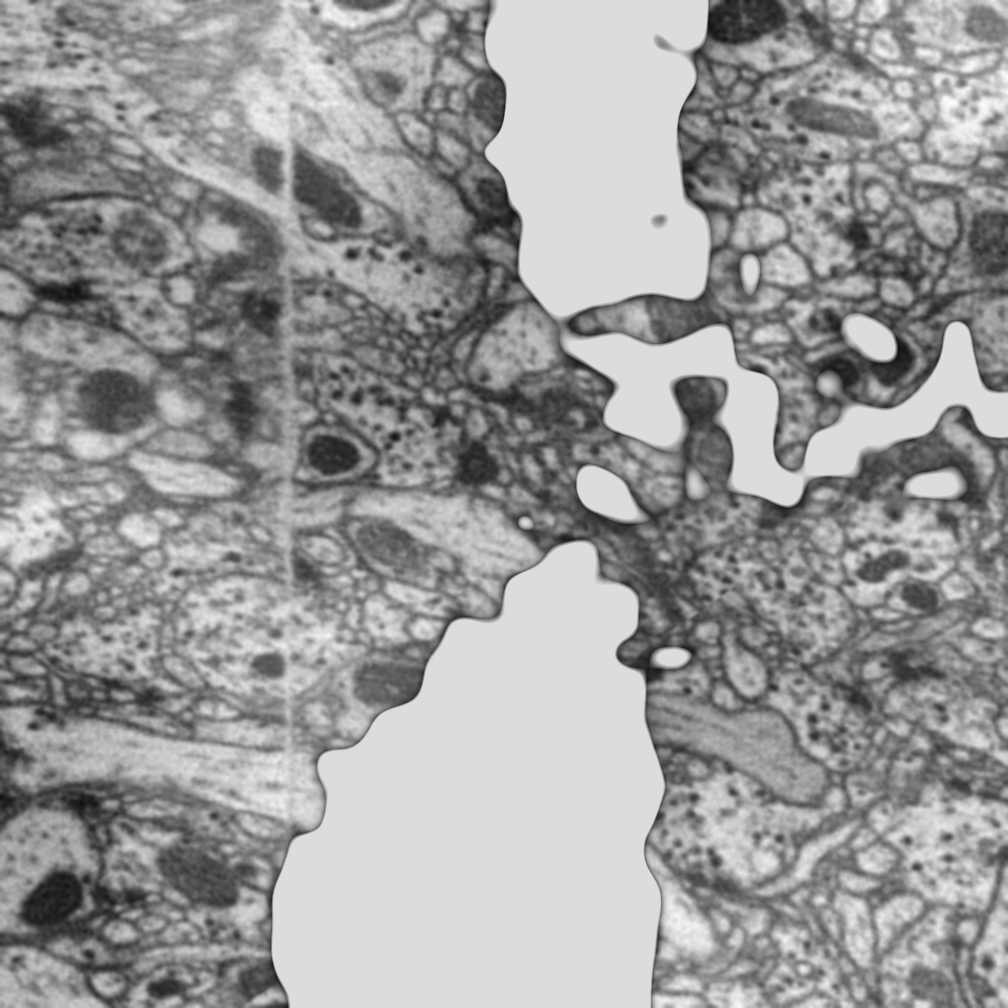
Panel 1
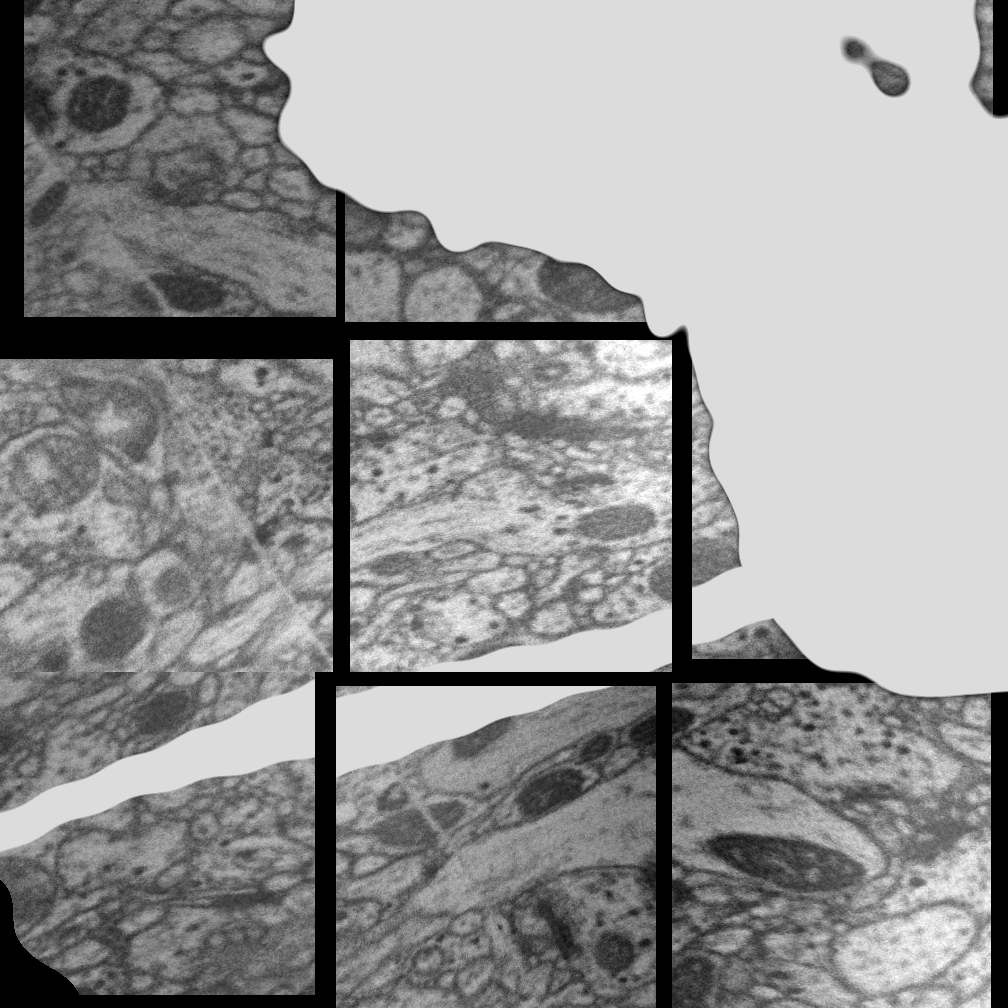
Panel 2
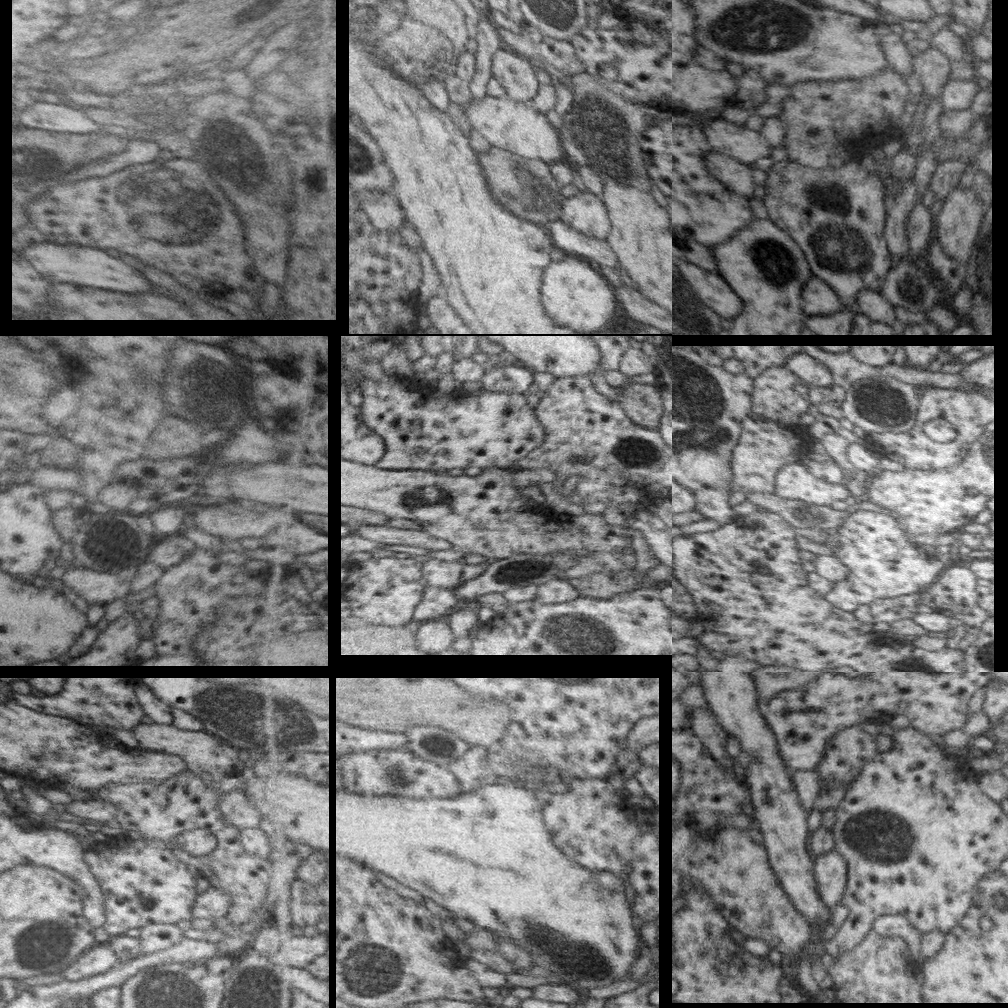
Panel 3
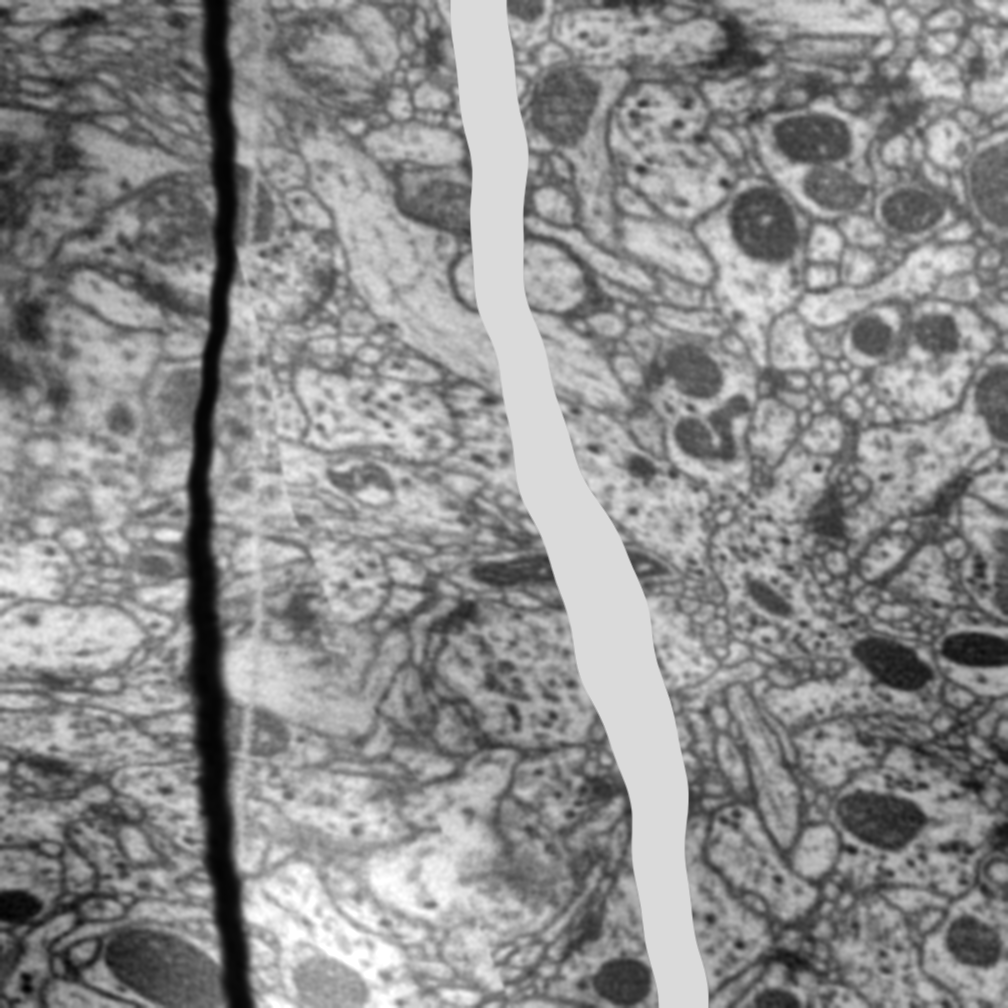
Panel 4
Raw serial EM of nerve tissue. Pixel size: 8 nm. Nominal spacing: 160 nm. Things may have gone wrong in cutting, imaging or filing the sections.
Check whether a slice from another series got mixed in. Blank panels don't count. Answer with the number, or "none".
none

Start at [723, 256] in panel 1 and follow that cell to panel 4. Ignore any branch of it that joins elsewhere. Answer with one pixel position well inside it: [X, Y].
[825, 244]

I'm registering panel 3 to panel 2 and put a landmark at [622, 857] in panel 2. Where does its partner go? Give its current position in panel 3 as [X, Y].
[429, 891]

